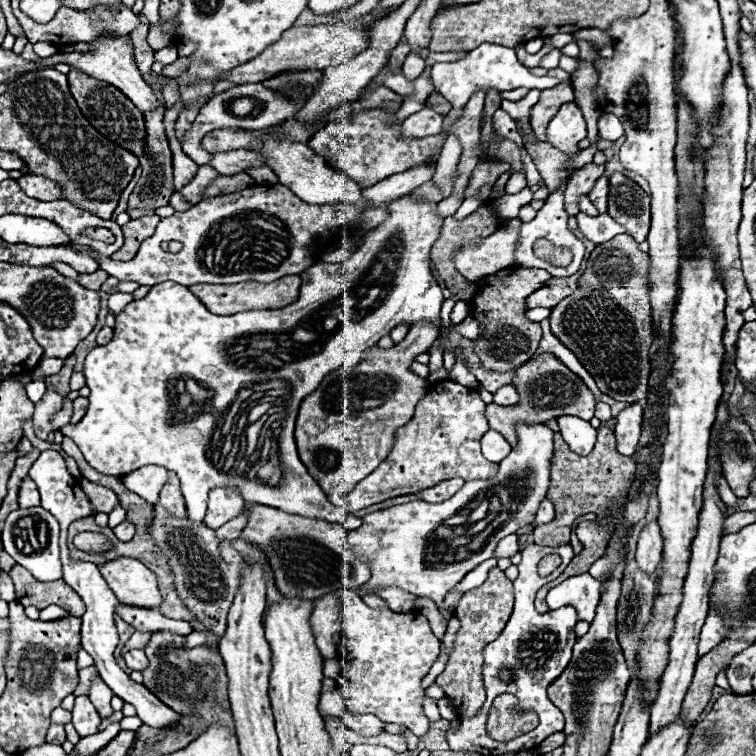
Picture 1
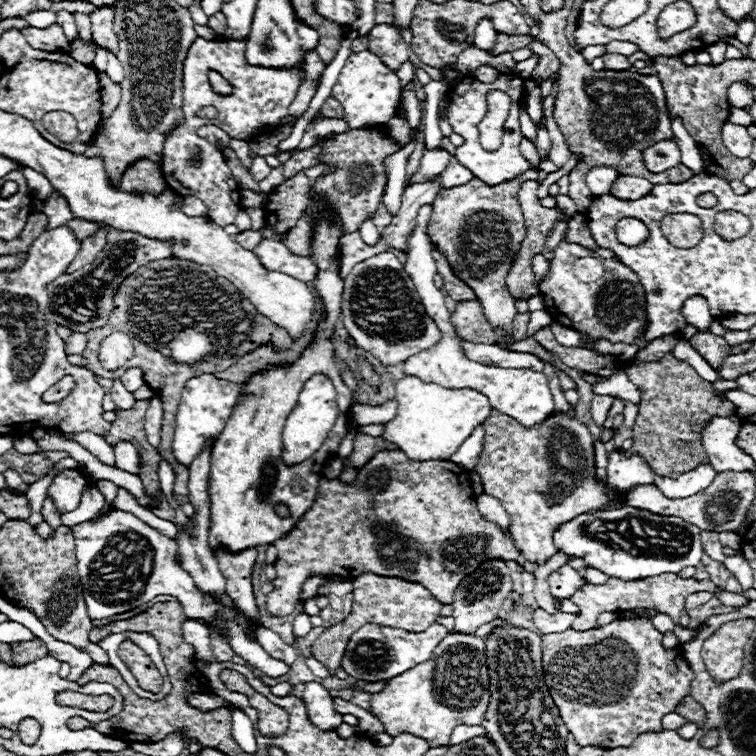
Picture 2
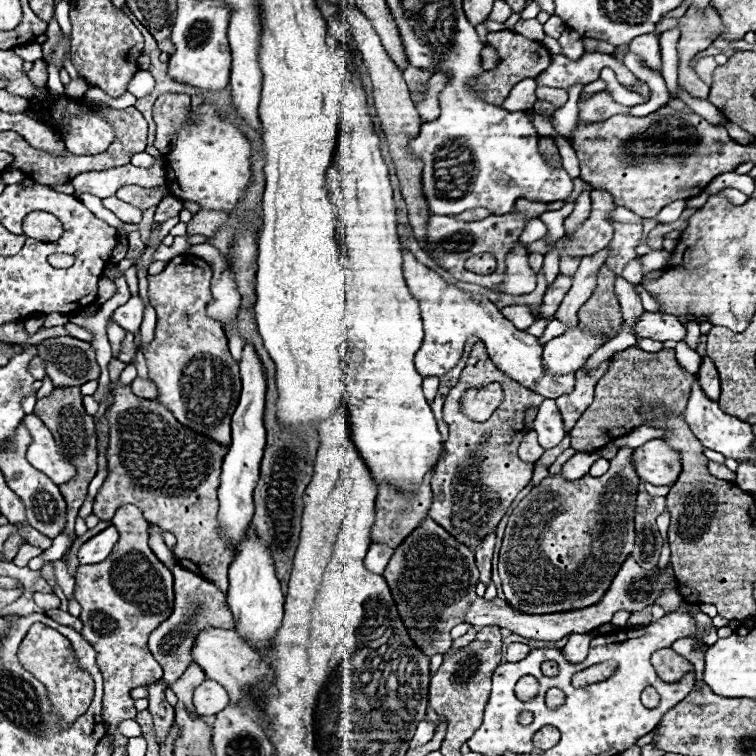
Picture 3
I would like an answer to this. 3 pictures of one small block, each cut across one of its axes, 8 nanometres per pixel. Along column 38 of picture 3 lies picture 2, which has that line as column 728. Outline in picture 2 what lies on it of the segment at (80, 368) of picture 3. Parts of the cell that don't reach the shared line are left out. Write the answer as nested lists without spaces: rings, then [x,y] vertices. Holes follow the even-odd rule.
[[[710,332],[700,333],[690,340],[690,344],[698,350],[698,354],[714,368],[722,368],[724,358],[729,356],[729,350],[732,346],[722,336],[713,335]]]

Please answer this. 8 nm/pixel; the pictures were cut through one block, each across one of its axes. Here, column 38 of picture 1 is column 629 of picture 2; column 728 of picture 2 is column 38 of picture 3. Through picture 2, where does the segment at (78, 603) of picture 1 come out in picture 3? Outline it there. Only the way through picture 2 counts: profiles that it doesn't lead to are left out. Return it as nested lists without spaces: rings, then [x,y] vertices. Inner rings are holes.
[[[36,592],[34,594],[34,602],[42,608],[42,610],[52,610],[52,608],[60,608],[60,600],[58,596],[54,596],[52,592],[50,594],[44,594],[44,592]]]

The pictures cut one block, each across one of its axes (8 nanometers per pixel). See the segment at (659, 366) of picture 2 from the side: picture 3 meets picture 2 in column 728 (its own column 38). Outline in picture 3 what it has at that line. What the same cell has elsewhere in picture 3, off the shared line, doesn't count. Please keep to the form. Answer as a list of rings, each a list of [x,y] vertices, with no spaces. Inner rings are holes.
[[[76,386],[52,390],[50,396],[46,396],[46,398],[36,402],[34,414],[38,418],[42,418],[42,422],[54,434],[56,442],[64,448],[64,452],[70,458],[70,462],[76,466],[76,476],[68,484],[60,486],[60,492],[62,492],[66,504],[68,504],[64,534],[74,536],[76,514],[78,514],[78,510],[80,510],[80,506],[82,506],[82,502],[86,498],[86,488],[88,488],[90,480],[96,476],[96,470],[98,470],[98,464],[96,464],[96,456],[98,456],[98,450],[96,450],[96,428],[94,428],[92,416],[88,416],[84,406],[82,406],[82,394],[80,394],[80,388],[76,388]]]

